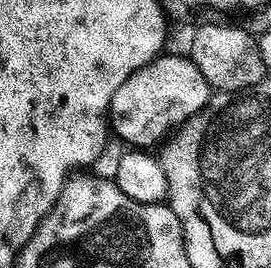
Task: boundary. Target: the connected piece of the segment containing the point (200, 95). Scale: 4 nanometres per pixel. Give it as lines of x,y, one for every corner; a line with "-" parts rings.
185,55
157,57
150,65
132,73
127,83
123,83
123,87
119,87
119,91
111,97
109,123
112,136
126,146
141,151
152,150
152,145
160,146
170,134
202,112
208,106
205,104
209,96
211,90
207,79
203,79
203,71
195,67
192,59

